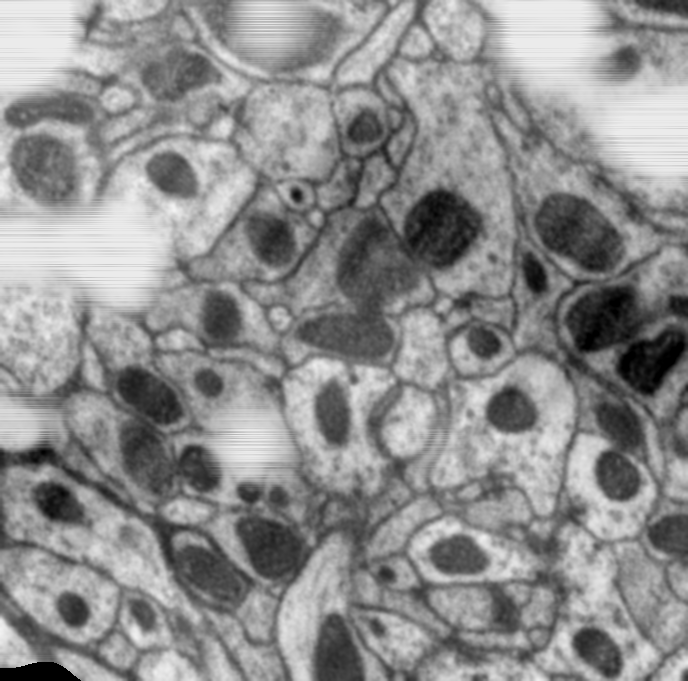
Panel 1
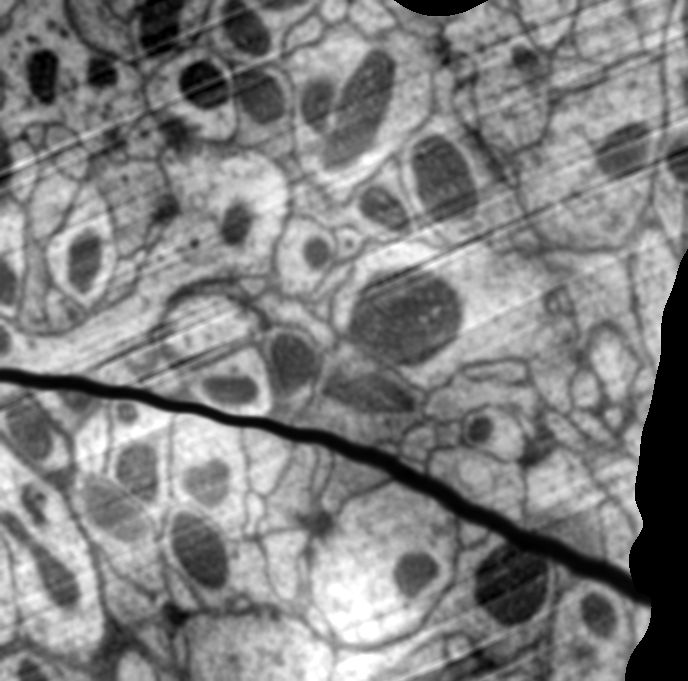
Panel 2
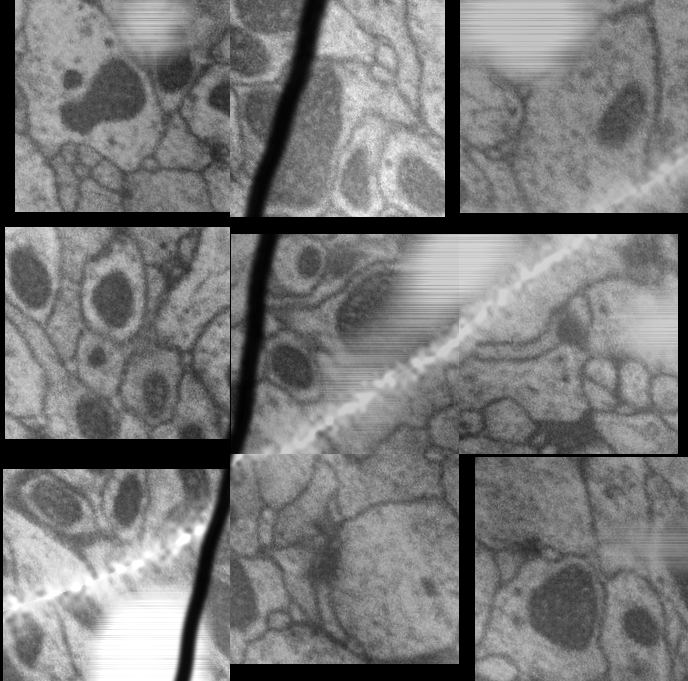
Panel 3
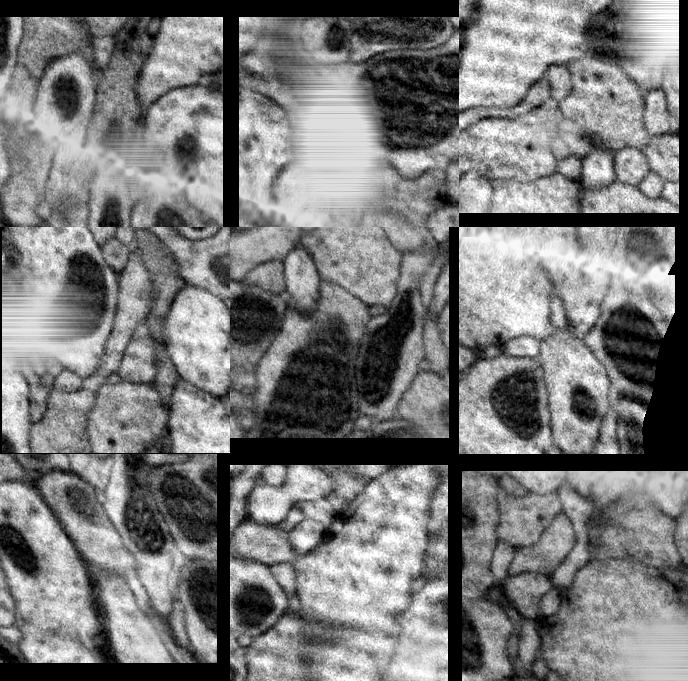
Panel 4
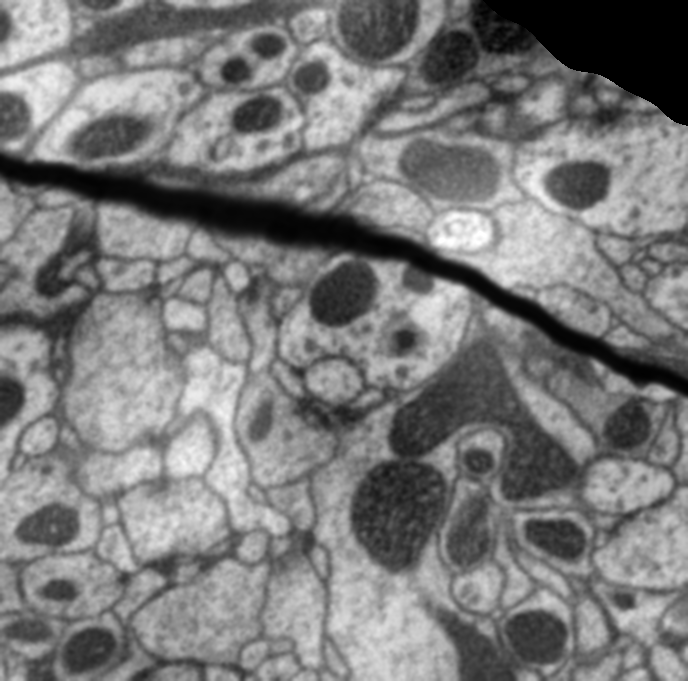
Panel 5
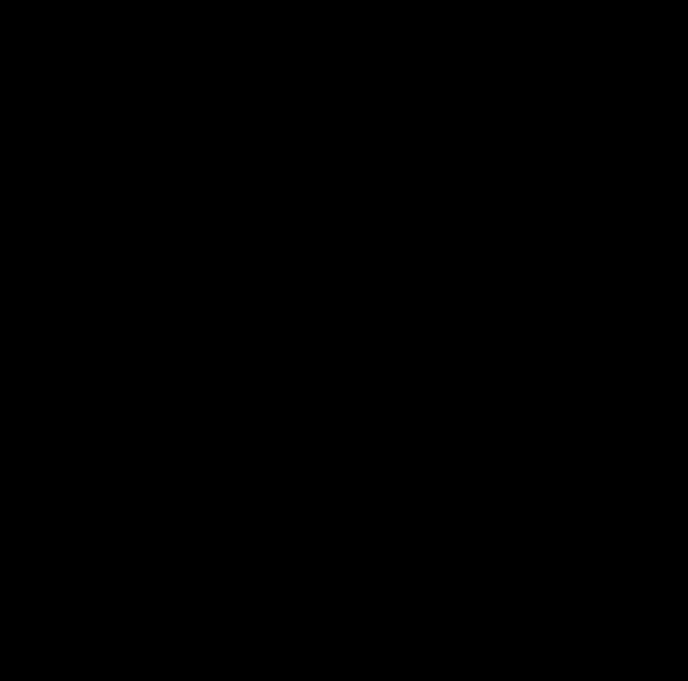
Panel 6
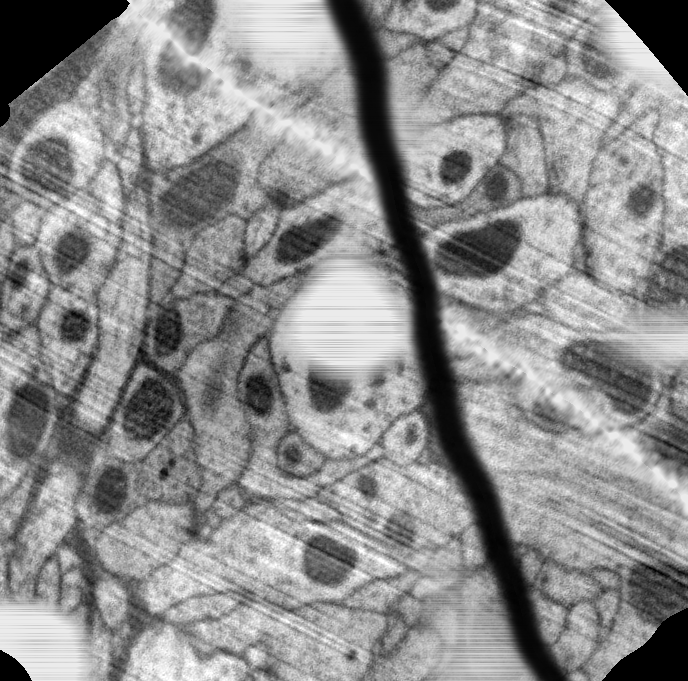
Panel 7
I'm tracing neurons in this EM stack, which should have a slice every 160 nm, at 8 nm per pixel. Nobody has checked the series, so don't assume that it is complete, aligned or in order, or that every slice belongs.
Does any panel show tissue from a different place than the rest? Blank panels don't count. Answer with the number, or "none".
none

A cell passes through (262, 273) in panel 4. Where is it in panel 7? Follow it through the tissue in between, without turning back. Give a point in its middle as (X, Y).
(525, 158)

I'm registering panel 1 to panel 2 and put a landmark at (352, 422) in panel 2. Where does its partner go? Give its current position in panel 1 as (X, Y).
(333, 263)

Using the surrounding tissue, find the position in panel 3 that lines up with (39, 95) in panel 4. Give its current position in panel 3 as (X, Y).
(81, 313)

